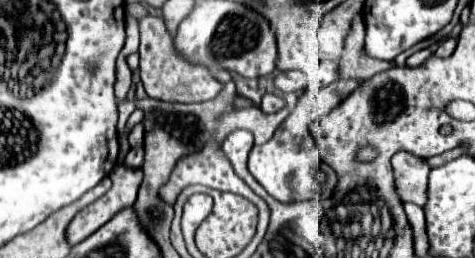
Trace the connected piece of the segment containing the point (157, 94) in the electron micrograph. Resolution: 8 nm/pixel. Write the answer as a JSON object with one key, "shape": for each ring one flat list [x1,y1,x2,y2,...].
{"shape":[[140,18,140,78,150,98,162,102,204,102,212,100,224,88,212,72,202,64,192,64,178,54,172,44,172,36,162,18]]}

